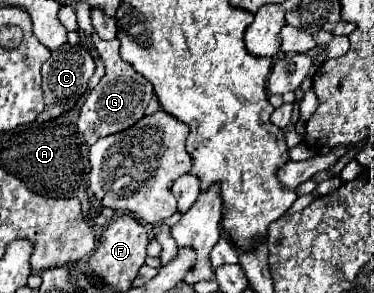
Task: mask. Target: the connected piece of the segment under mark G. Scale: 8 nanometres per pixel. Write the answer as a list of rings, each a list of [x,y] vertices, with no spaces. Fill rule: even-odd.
[[[96,32],[92,38],[94,38],[94,46],[96,46],[98,54],[102,56],[102,60],[106,64],[106,74],[100,80],[100,84],[88,94],[84,106],[80,108],[78,130],[84,134],[88,146],[92,146],[98,138],[122,132],[122,130],[130,128],[132,124],[136,124],[144,116],[146,106],[154,94],[152,84],[146,78],[142,78],[128,62],[122,60],[122,56],[118,52],[118,48],[120,48],[118,40],[102,40],[96,36]]]

